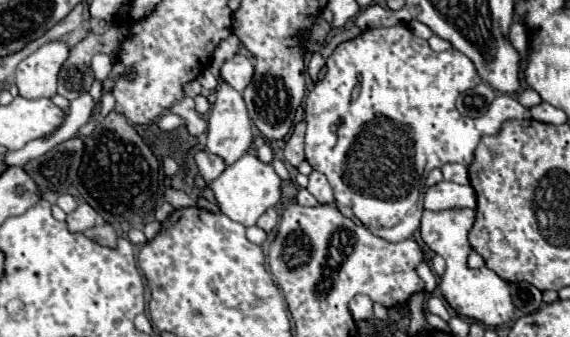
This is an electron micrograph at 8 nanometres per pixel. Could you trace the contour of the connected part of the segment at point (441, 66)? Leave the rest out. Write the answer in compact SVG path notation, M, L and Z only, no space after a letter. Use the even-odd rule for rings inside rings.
M395 25L395 27L387 27L387 29L369 29L369 31L363 31L359 37L351 39L351 41L345 41L341 43L333 55L327 59L327 73L325 77L315 85L315 89L307 95L307 103L305 103L305 123L307 123L307 133L305 133L305 157L309 161L309 165L323 173L327 177L327 181L331 183L333 187L333 193L335 193L335 207L349 219L361 223L363 227L367 227L373 235L385 239L385 241L391 241L391 243L397 243L397 241L403 241L403 239L409 239L419 227L415 225L421 217L421 211L419 211L419 199L421 195L425 193L425 179L429 175L431 169L435 167L443 167L445 163L461 163L461 165L471 165L473 161L473 151L475 147L479 145L481 137L483 135L495 135L499 133L501 125L509 119L531 119L531 111L527 107L523 107L515 97L511 95L497 95L495 101L491 103L491 109L487 111L487 115L479 117L479 119L469 119L469 117L463 117L457 109L455 109L455 99L459 97L459 93L463 93L465 89L469 87L475 87L479 85L479 75L475 73L475 65L463 55L459 53L457 49L447 49L443 53L435 53L431 51L431 47L427 45L425 39L419 39L411 33L411 29L407 25ZM331 131L335 133L337 137L337 143L335 147L331 147Z

